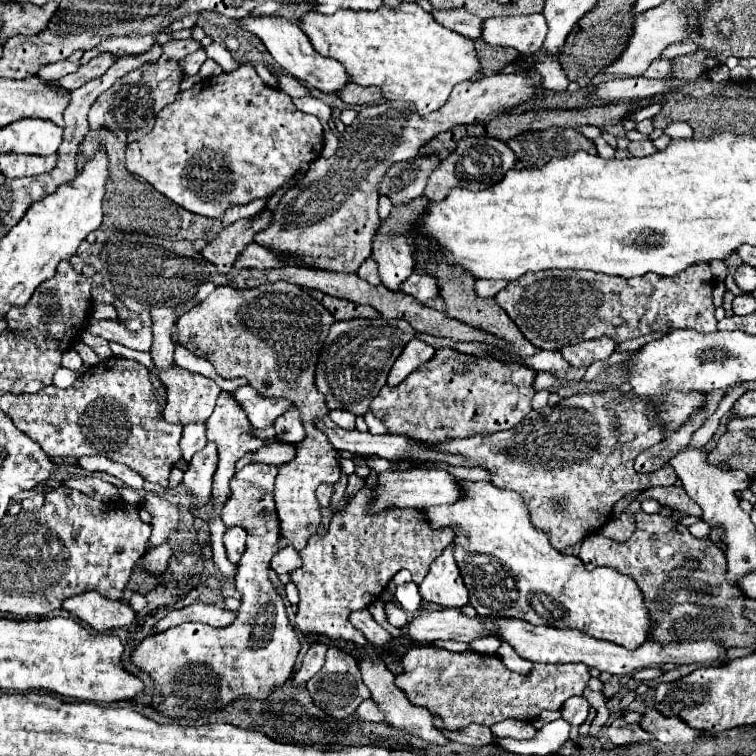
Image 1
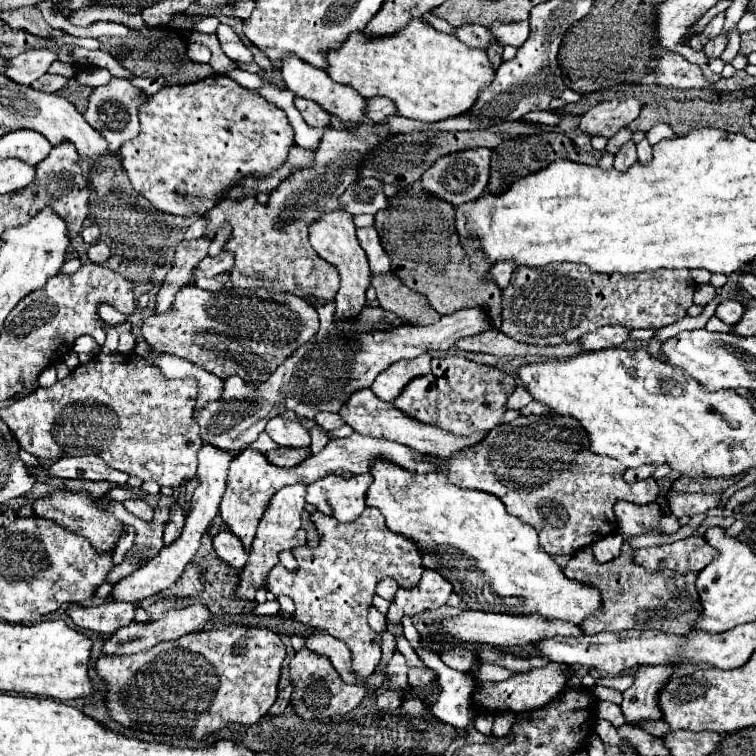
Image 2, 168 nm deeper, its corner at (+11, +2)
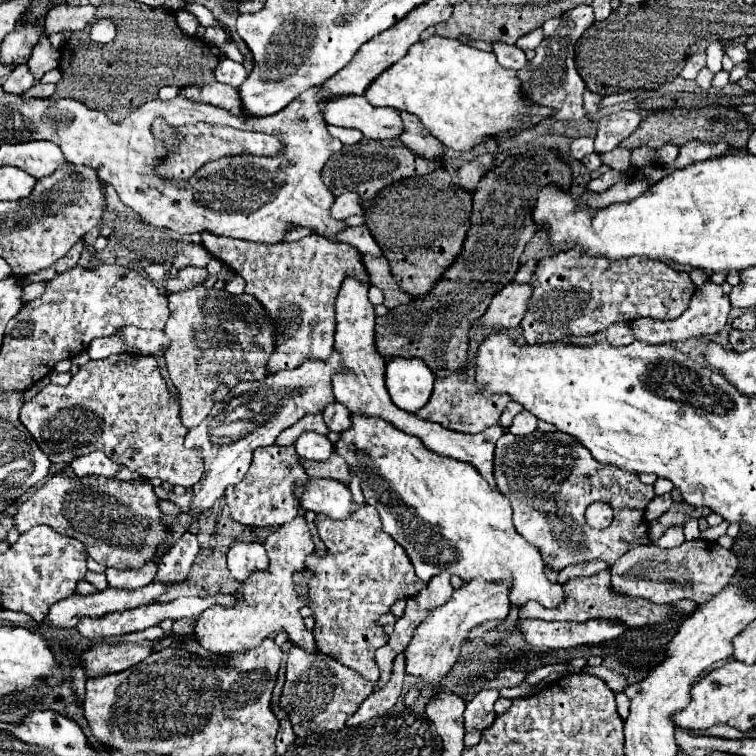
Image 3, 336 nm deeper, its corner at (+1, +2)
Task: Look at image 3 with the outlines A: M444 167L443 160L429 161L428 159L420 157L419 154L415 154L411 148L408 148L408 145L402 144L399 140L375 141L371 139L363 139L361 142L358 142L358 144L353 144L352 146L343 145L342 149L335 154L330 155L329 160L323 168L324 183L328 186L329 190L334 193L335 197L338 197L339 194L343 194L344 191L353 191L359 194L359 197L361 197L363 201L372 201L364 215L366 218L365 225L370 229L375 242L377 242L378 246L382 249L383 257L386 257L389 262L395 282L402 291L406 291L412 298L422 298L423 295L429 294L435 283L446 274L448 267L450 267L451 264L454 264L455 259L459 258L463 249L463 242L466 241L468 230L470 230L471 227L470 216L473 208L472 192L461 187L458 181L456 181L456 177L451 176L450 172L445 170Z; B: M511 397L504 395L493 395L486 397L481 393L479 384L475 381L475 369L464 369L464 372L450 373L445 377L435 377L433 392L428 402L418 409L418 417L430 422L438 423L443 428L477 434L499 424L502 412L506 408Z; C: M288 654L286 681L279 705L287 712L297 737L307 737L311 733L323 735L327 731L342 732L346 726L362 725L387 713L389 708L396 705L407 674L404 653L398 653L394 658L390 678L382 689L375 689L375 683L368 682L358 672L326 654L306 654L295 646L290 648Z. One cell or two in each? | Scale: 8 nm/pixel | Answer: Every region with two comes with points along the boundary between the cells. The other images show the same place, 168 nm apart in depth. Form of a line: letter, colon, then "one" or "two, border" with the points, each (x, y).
A: two, border (443, 169), (394, 181), (384, 187), (371, 200)
B: one
C: two, border (375, 689), (346, 720), (346, 725)

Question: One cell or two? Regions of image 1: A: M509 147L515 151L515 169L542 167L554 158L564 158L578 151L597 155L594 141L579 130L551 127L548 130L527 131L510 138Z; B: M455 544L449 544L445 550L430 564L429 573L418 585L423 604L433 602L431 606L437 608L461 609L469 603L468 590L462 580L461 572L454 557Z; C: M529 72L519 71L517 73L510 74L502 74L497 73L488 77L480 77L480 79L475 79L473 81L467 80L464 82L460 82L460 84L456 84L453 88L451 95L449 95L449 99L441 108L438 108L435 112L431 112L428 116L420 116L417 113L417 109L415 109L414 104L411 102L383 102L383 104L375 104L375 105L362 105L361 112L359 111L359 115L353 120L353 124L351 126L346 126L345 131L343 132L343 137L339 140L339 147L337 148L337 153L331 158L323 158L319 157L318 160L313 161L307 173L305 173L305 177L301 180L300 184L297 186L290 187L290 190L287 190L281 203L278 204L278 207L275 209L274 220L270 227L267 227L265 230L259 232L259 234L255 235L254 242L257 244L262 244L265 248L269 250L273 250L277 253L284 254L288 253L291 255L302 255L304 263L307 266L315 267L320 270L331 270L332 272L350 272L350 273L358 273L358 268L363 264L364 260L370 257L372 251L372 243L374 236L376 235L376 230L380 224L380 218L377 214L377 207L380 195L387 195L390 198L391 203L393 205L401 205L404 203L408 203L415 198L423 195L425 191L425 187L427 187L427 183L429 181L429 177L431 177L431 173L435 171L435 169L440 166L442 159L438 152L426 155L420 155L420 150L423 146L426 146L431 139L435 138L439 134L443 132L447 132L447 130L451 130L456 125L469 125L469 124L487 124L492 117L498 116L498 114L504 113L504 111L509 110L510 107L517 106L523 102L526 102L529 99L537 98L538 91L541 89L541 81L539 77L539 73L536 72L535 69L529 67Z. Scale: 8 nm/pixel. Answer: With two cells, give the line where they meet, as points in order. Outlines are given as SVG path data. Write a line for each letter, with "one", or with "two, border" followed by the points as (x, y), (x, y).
A: one
B: one
C: two, border (419, 155), (395, 161), (386, 170), (378, 184), (377, 189), (380, 194)

